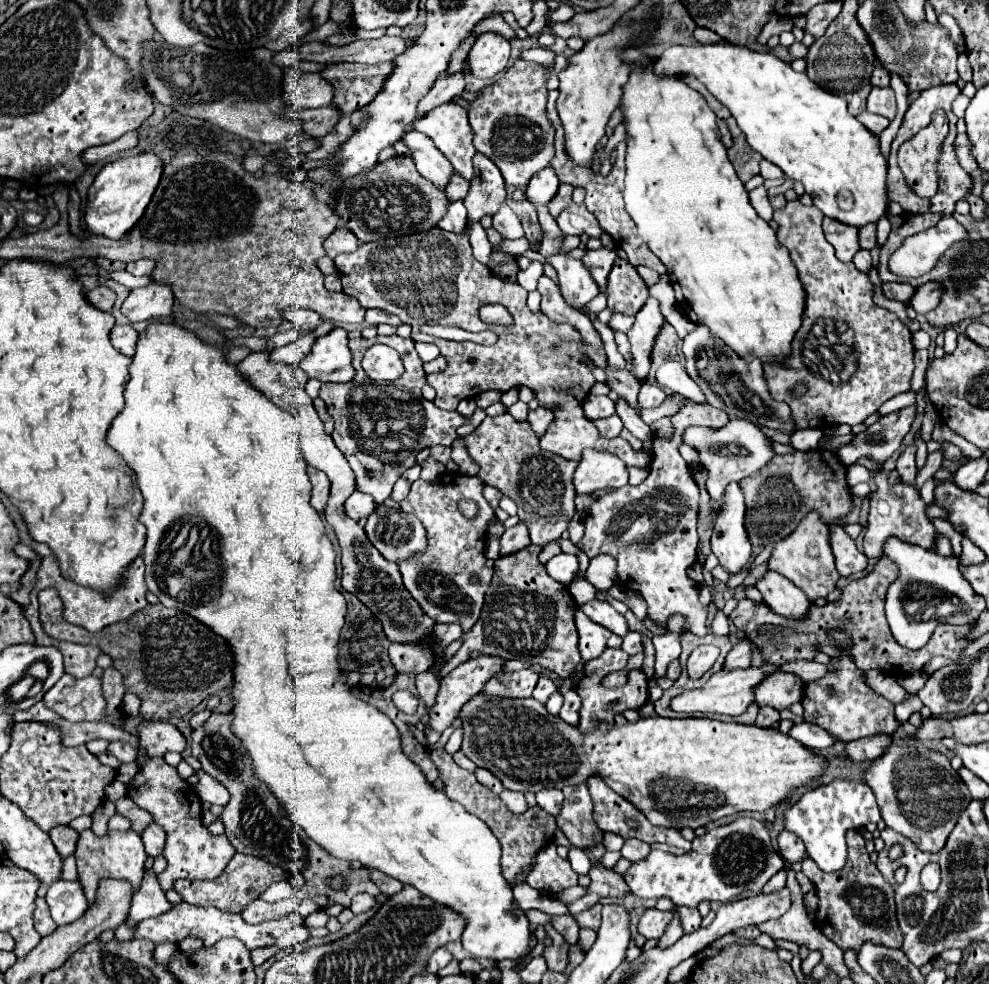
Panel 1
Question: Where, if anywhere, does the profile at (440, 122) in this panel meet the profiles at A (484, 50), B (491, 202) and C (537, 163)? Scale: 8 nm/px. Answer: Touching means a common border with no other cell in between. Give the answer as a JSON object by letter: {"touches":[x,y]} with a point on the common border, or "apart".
{"A":"apart","B":{"touches":[473,167]},"C":{"touches":[471,129]}}

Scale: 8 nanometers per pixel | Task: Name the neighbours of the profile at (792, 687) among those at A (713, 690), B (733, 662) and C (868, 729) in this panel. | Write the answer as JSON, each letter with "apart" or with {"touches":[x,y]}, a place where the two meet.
{"A":{"touches":[755,688]},"B":"apart","C":{"touches":[803,692]}}

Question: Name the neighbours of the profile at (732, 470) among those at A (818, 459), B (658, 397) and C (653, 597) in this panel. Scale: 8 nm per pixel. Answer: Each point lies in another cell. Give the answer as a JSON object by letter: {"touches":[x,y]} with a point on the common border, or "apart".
{"A":{"touches":[756,471]},"B":"apart","C":{"touches":[701,425]}}

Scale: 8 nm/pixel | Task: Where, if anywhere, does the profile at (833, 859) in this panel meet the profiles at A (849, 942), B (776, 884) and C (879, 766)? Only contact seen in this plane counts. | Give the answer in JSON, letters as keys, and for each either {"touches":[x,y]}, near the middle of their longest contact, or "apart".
{"A":{"touches":[844,863]},"B":"apart","C":{"touches":[875,797]}}

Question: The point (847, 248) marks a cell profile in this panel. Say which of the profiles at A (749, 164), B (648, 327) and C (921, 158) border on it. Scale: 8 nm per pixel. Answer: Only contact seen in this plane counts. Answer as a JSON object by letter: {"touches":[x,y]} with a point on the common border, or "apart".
{"A":"apart","B":"apart","C":"apart"}

